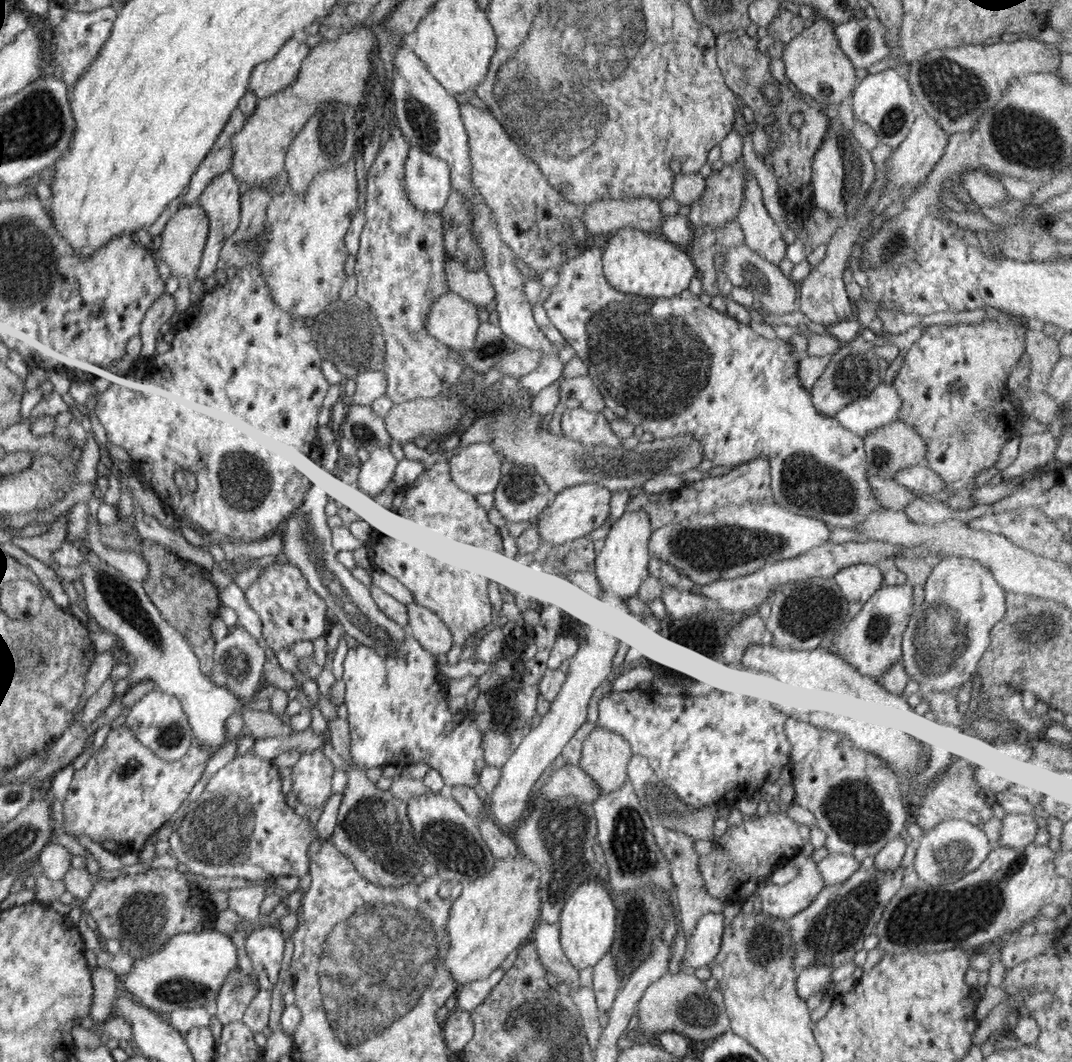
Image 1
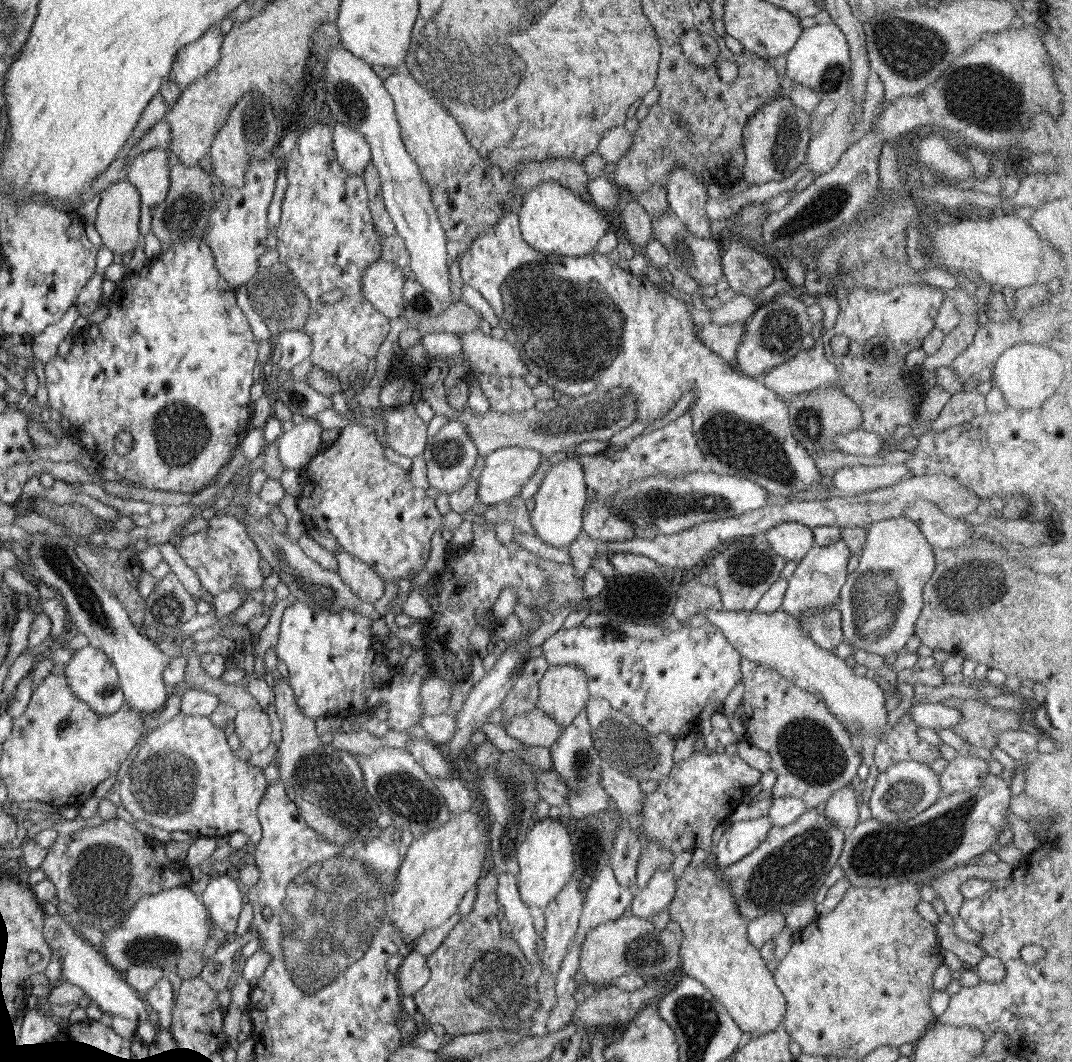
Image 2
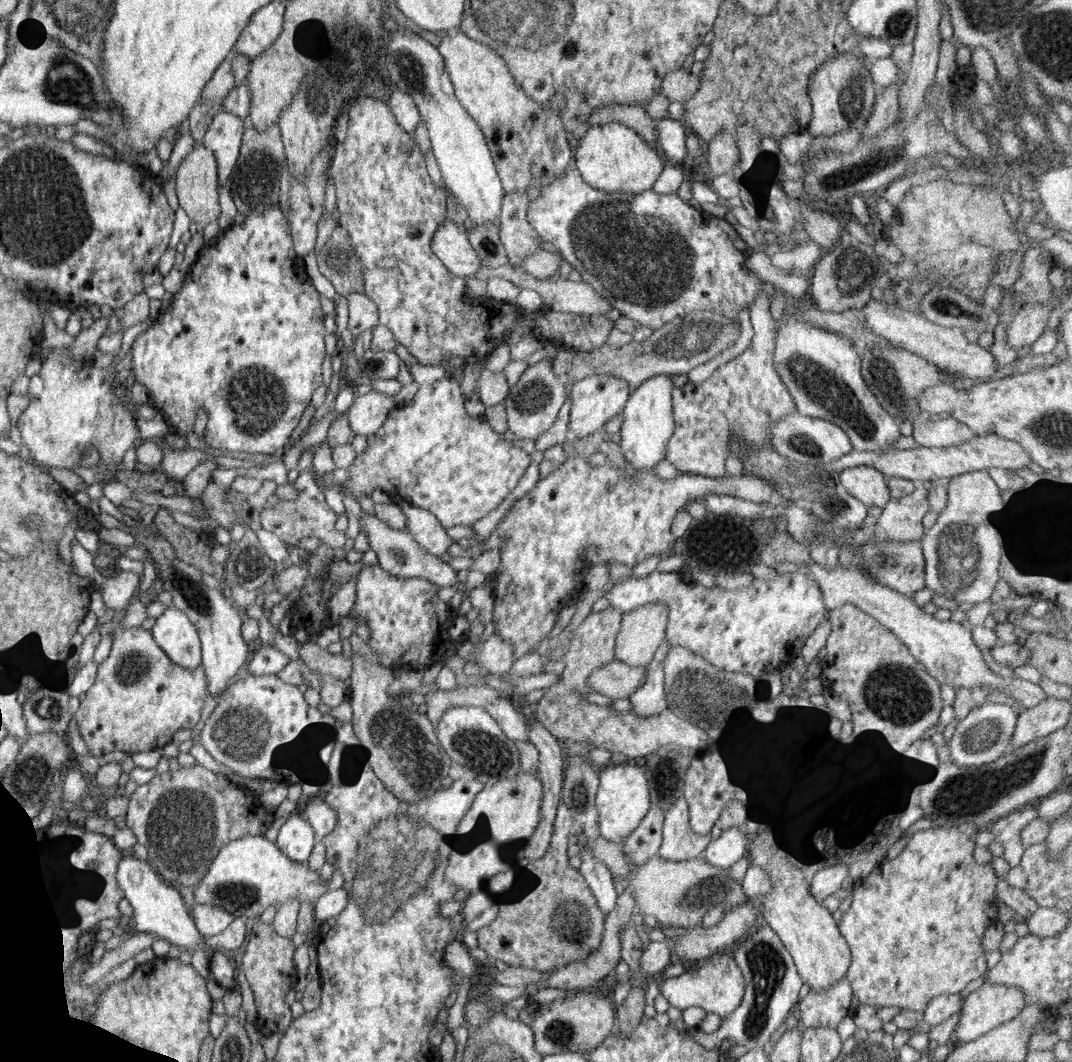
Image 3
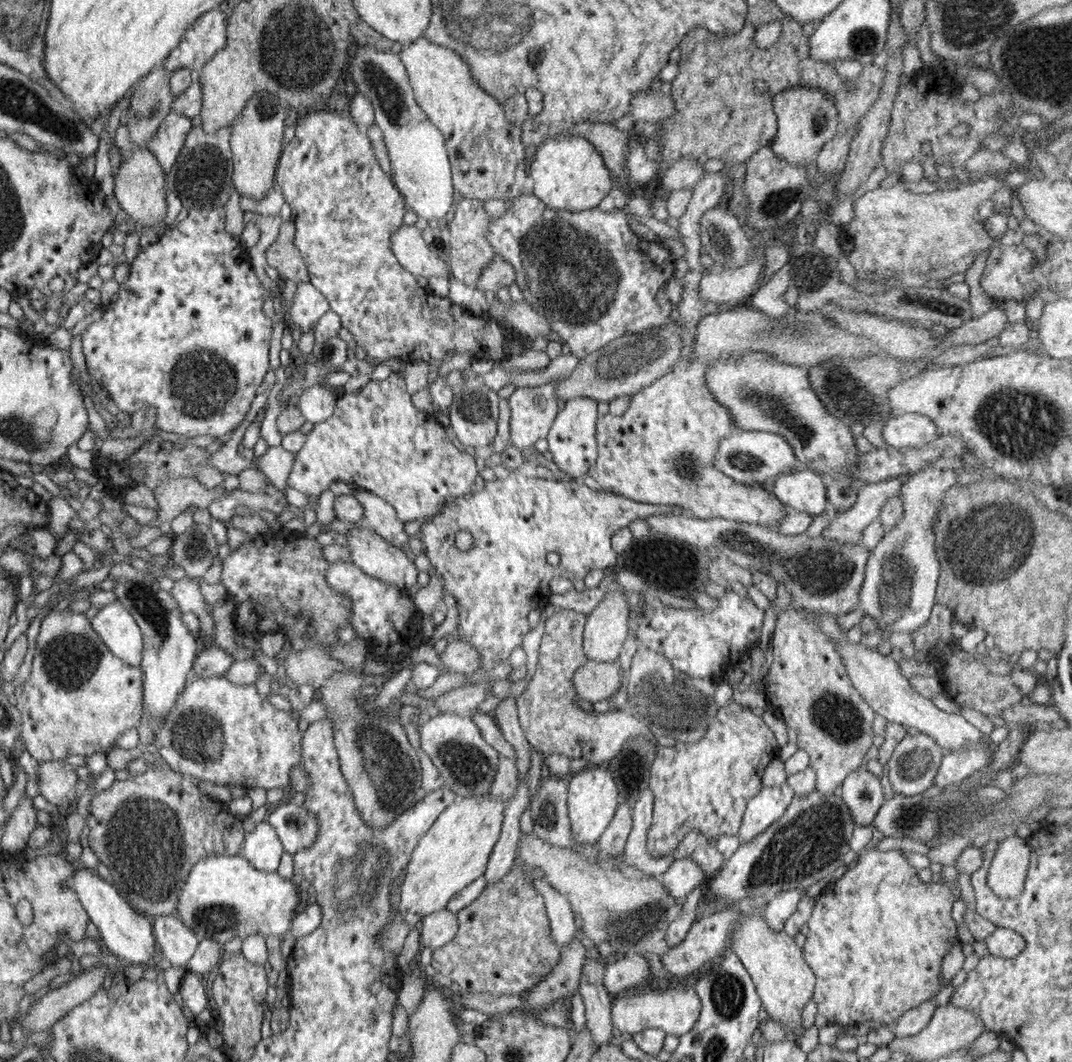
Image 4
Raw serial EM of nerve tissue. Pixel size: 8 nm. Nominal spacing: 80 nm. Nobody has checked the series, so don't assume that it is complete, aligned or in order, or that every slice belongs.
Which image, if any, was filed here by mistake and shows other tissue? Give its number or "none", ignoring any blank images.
none

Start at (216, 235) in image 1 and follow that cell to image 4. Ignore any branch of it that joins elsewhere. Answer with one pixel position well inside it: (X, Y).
(166, 145)

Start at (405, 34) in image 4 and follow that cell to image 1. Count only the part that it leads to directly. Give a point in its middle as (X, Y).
(455, 42)

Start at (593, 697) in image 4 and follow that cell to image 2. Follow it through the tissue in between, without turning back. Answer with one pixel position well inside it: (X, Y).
(534, 729)

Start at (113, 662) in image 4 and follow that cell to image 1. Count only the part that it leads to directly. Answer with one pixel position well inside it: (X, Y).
(123, 795)

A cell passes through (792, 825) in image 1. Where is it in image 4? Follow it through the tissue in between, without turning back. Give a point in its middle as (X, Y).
(707, 786)

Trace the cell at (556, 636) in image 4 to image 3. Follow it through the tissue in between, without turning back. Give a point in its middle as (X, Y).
(567, 717)

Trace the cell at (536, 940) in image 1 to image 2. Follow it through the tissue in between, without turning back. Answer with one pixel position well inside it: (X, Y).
(517, 912)

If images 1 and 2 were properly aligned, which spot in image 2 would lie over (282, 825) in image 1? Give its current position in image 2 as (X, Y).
(226, 778)

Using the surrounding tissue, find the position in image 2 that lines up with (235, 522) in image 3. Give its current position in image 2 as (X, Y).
(158, 558)

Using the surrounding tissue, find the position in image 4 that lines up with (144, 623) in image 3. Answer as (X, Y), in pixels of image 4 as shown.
(77, 613)

